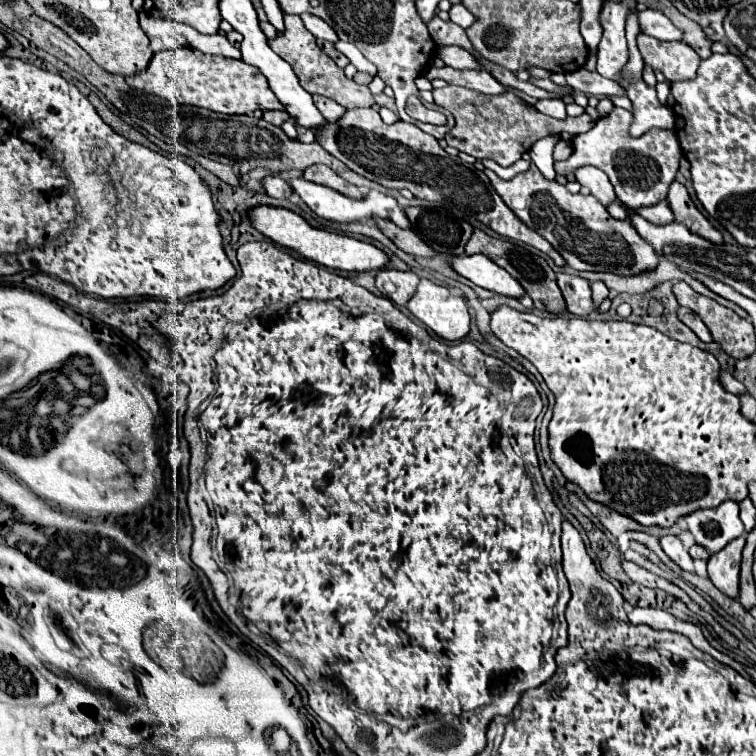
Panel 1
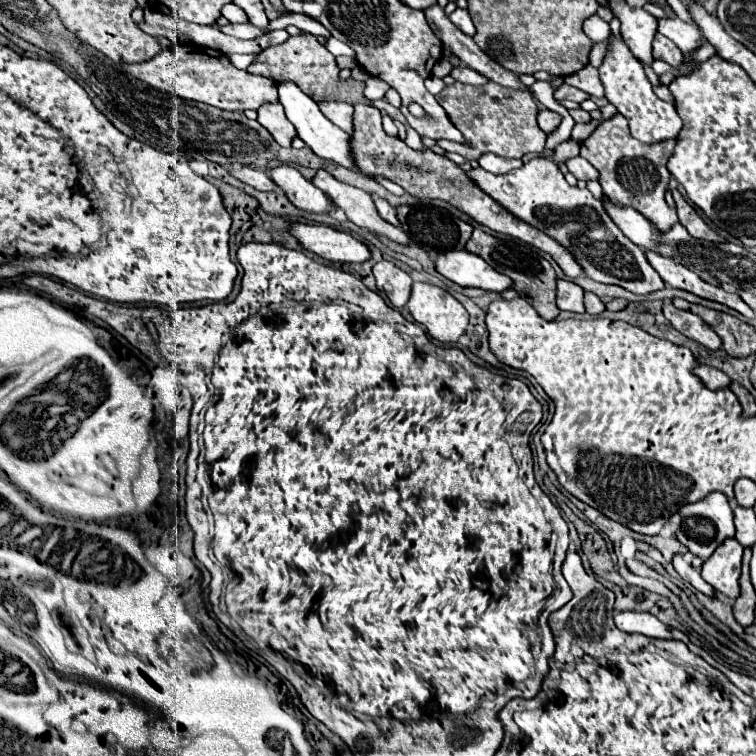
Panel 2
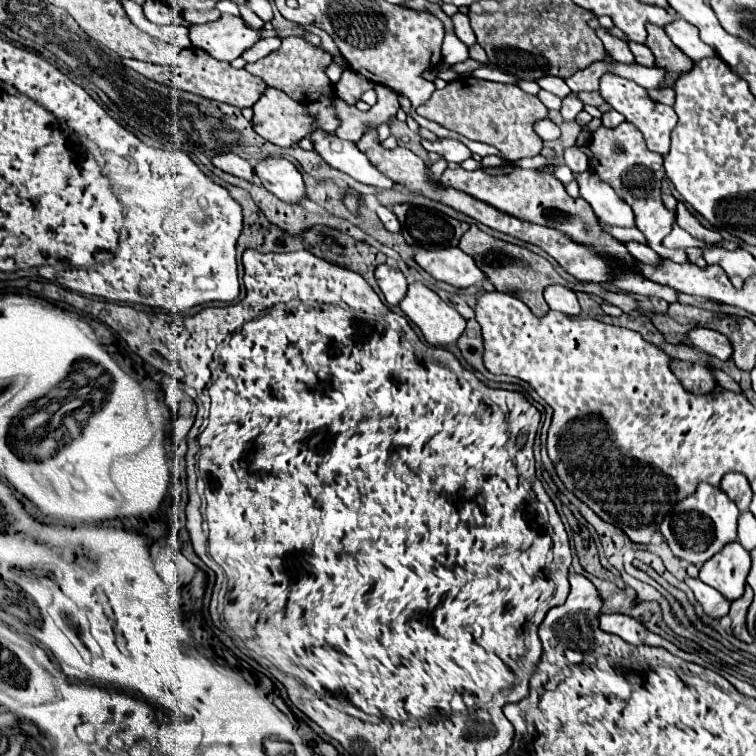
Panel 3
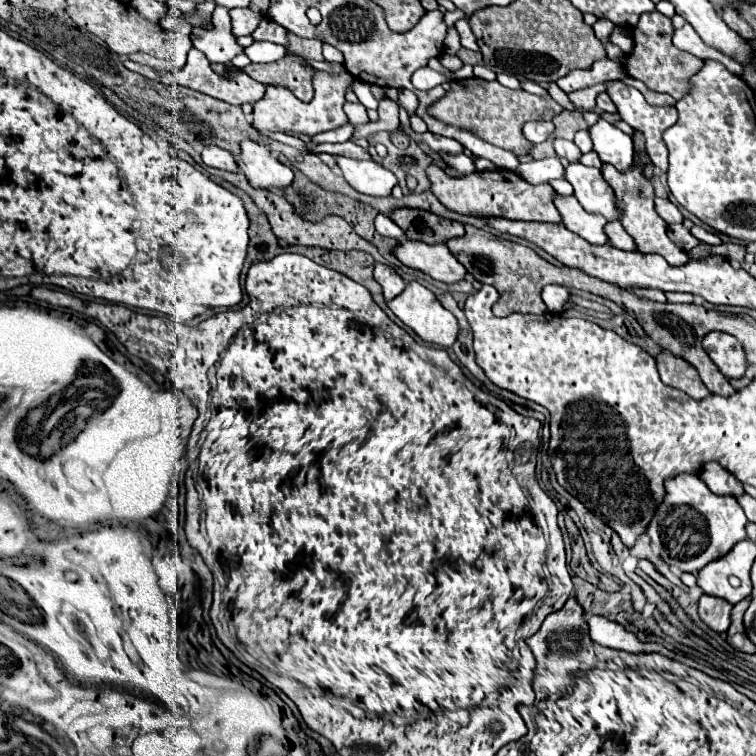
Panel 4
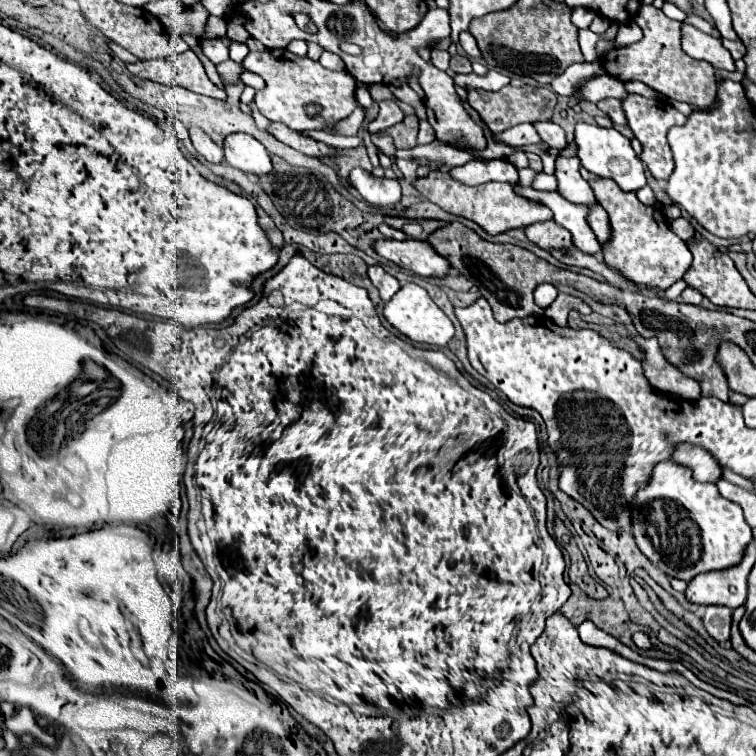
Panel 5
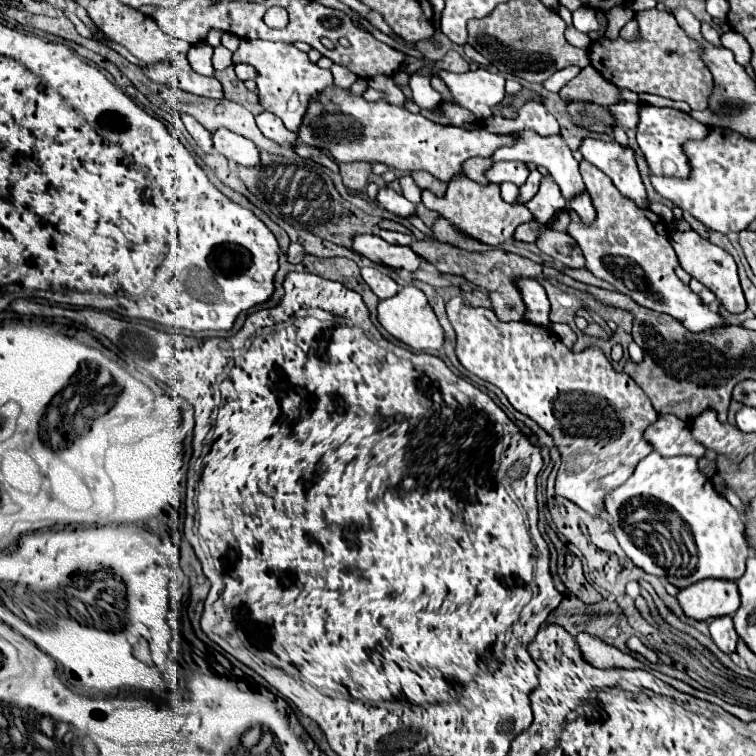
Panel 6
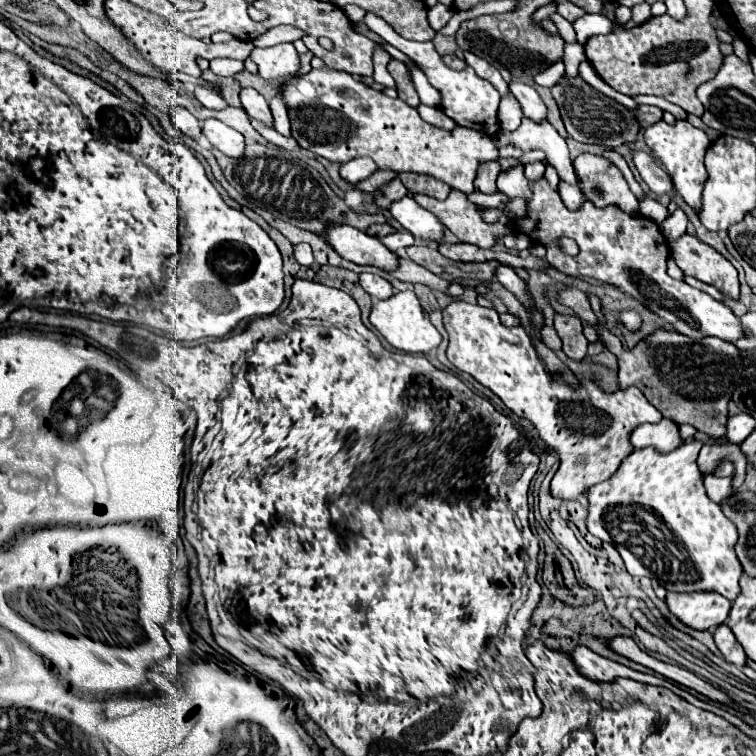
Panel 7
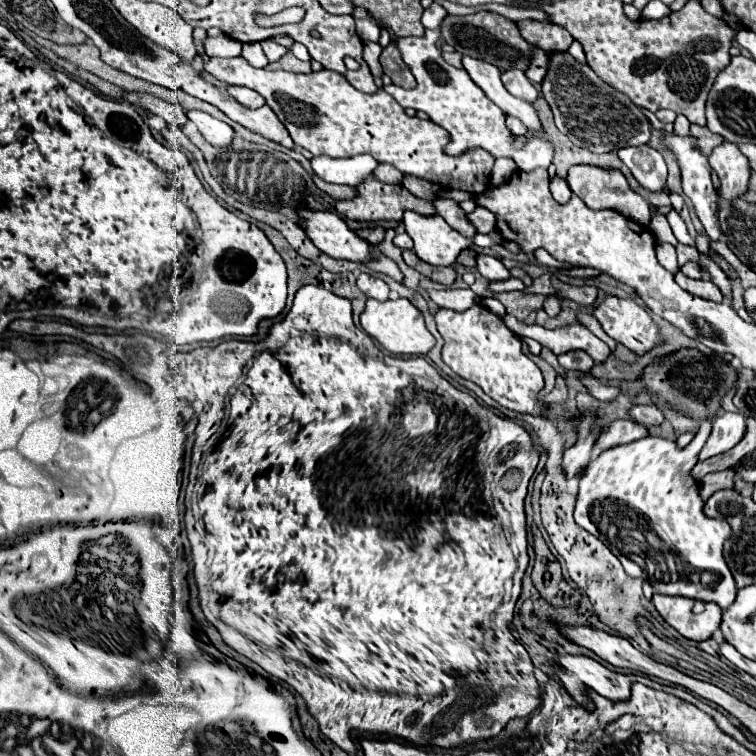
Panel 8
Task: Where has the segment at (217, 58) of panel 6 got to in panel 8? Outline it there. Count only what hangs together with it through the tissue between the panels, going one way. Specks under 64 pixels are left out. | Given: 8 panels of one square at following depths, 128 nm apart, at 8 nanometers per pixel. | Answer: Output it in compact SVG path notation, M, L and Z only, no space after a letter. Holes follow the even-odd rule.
M242 56L236 58L210 58L204 64L204 70L216 76L222 82L236 84L236 86L248 86L256 92L260 92L266 98L266 104L276 112L276 116L282 120L282 124L288 128L294 144L306 148L312 152L312 156L330 156L330 158L350 158L356 154L370 154L378 162L392 164L402 174L412 174L430 182L440 184L442 188L456 188L456 190L468 190L474 194L482 194L488 188L490 182L490 170L494 164L494 156L484 148L470 148L462 152L460 156L450 156L444 152L446 144L450 142L450 134L434 124L432 120L422 120L418 116L408 116L404 108L384 90L378 88L374 94L366 94L356 90L340 72L322 68L320 72L310 74L292 74L282 70L264 70L250 66Z

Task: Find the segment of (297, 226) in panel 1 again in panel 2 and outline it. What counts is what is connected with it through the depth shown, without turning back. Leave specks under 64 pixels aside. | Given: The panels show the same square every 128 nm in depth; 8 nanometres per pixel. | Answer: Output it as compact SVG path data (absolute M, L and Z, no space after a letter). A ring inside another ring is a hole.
M292 222L292 226L288 226L288 232L302 244L302 248L328 262L362 264L372 258L366 244L362 244L352 234L334 230L330 226L310 226Z

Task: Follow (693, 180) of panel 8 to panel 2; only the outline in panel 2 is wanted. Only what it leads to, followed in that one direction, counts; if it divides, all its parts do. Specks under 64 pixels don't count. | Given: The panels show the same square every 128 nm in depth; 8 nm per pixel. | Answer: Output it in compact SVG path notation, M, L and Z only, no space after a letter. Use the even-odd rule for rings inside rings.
M610 36L608 52L606 52L598 70L600 70L600 80L606 88L606 98L618 108L620 114L626 116L628 126L630 126L630 134L636 140L646 142L646 144L654 144L654 142L662 142L668 138L676 138L676 134L682 128L682 120L676 114L674 104L662 102L654 94L654 88L644 74L642 62L628 50L628 46L624 44L624 38Z

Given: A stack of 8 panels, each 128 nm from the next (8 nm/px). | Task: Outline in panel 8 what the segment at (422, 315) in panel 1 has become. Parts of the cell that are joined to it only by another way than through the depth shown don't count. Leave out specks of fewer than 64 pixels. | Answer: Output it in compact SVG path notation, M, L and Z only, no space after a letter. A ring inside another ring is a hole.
M368 298L366 308L364 308L362 316L360 316L360 324L390 354L422 356L422 354L428 354L436 344L436 338L428 332L426 324L424 324L422 312L408 298L396 298L396 300L386 300L386 302L378 302L378 300Z

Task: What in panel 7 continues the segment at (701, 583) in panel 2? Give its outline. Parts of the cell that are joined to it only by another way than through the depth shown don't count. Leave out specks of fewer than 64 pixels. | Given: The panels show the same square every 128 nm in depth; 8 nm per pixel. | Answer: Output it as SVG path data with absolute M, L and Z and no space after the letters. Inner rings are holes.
M726 624L718 626L714 630L714 640L716 640L716 646L718 650L726 656L728 662L736 664L736 666L744 666L746 664L746 654L744 654L744 648L740 646L740 642L736 640L736 636L732 634L732 630L728 630Z

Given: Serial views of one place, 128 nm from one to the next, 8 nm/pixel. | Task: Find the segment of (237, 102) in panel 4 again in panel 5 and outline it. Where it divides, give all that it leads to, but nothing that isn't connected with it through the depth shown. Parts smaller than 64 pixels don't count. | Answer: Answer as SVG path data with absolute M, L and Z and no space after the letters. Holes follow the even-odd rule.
M186 50L166 60L144 60L136 64L126 64L126 68L134 76L140 76L152 82L160 82L168 86L182 86L196 94L226 100L226 90L212 84L212 80L204 72L204 66L194 50ZM244 72L244 74L240 76L240 80L242 80L246 86L254 88L254 90L262 90L262 88L264 88L264 80L262 80L258 74L254 74L254 72Z

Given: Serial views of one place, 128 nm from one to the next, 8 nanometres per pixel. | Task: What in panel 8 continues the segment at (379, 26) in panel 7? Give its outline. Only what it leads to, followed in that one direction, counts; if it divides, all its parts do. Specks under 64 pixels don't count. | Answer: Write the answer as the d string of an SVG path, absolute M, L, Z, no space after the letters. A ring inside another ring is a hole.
M426 30L424 36L420 38L396 38L392 40L396 48L402 50L402 58L410 66L418 86L414 90L404 90L400 86L384 86L384 90L396 98L396 102L404 108L414 108L414 110L424 110L432 122L440 124L446 128L452 136L452 142L446 146L448 154L462 154L468 148L484 148L492 152L496 158L498 156L510 156L518 164L522 172L532 172L534 168L548 168L552 164L552 144L544 138L530 136L524 148L514 148L512 146L512 134L504 126L506 114L476 86L466 70L458 70L444 62L442 54L436 48L436 40L440 38L440 30Z

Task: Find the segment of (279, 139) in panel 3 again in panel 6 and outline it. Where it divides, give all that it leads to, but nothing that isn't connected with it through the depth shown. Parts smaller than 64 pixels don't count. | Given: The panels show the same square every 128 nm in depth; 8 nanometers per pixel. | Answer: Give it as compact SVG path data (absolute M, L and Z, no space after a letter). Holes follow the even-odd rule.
M242 40L240 48L233 53L233 64L249 64L256 68L258 78L258 102L266 112L276 114L284 126L292 132L298 132L302 120L308 112L312 100L316 100L326 88L334 86L334 78L330 70L322 70L314 62L310 62L308 54L300 52L294 44L284 42L262 42L262 40Z

